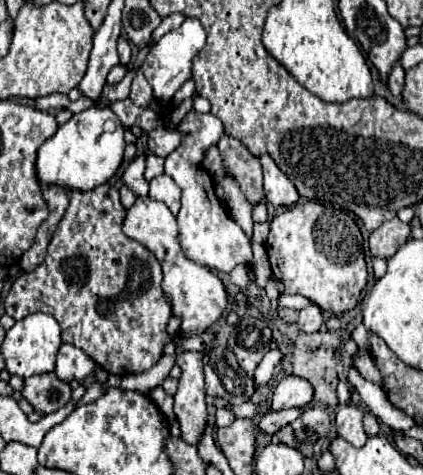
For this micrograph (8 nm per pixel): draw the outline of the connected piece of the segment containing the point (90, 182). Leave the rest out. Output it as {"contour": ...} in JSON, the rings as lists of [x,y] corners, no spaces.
{"contour":[[[87,108],[73,114],[69,122],[39,148],[37,152],[37,178],[43,186],[61,186],[67,192],[91,192],[93,188],[109,182],[123,162],[123,124],[111,108]]]}

